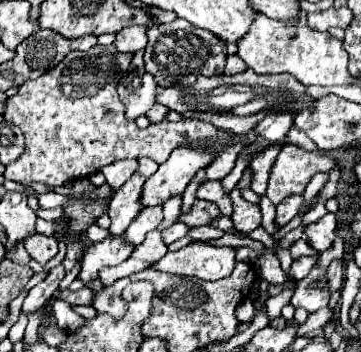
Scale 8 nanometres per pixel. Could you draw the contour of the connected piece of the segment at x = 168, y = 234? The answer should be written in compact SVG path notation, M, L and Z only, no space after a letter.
M183 222L173 224L169 230L165 230L165 244L171 244L171 242L187 236L187 232L189 232L189 226L185 226Z

